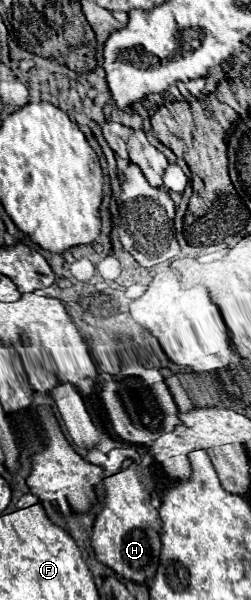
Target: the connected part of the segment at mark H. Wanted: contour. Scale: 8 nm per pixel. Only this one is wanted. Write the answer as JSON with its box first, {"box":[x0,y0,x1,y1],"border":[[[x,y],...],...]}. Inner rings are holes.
{"box":[92,468,162,584],"border":[[[126,468],[104,478],[106,497],[102,512],[96,516],[92,532],[92,548],[96,558],[110,566],[116,574],[138,584],[150,584],[158,568],[160,528],[162,520],[150,502],[150,494],[142,486],[136,470]]]}

